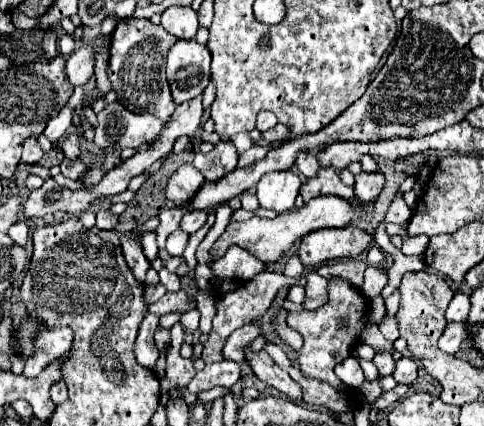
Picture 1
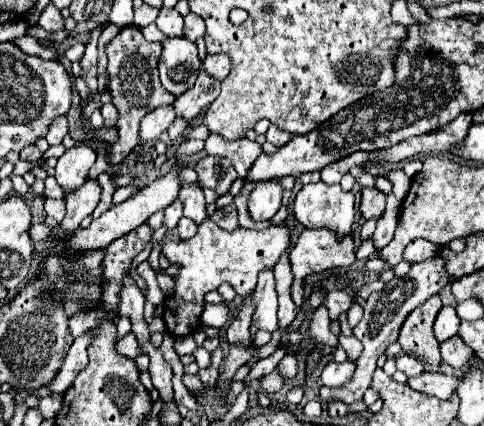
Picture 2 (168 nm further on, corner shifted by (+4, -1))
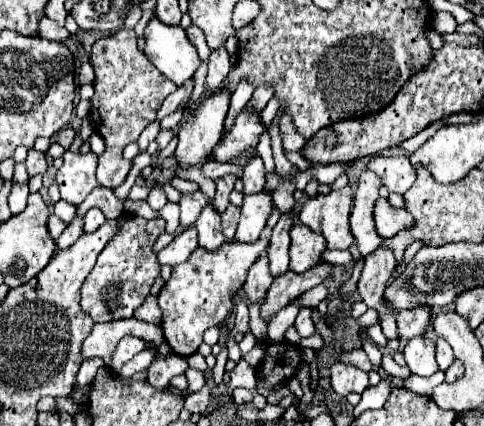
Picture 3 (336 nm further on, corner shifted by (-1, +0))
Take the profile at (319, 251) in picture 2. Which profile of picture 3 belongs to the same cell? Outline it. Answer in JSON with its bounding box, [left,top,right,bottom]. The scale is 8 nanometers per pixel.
[290,224,326,272]

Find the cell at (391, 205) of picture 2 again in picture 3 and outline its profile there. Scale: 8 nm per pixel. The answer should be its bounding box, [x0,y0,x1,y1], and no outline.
[358,248,398,340]

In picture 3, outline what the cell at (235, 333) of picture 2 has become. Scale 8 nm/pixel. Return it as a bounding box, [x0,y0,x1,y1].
[242,252,272,304]

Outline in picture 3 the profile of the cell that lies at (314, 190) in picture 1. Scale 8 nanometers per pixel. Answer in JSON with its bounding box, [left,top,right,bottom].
[300,188,354,250]

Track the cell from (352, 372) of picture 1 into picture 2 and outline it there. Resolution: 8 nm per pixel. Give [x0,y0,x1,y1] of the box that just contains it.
[321,361,355,389]

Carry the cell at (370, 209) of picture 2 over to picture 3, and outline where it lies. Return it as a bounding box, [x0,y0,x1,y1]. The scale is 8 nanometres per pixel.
[374,198,414,238]

